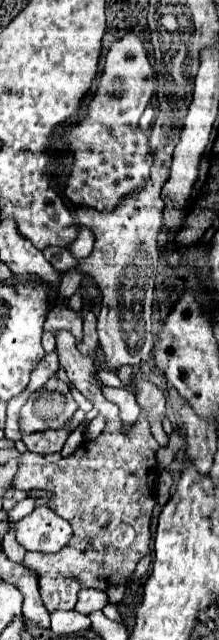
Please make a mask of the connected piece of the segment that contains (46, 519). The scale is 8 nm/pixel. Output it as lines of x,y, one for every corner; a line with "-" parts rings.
41,506
16,523
18,541
28,551
56,553
70,541
72,527
66,519
58,517
46,506

